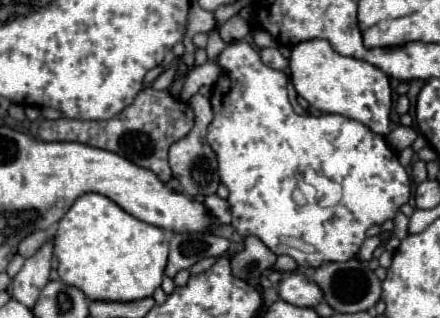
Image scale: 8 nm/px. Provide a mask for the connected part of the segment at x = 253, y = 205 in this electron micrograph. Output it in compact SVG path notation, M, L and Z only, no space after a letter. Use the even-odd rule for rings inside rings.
M246 41L228 43L226 49L220 53L220 57L218 57L216 63L222 69L222 75L218 77L218 81L216 81L214 89L212 89L212 97L210 97L212 107L216 111L214 111L212 125L208 125L208 143L210 143L210 147L218 155L220 181L230 191L228 203L230 203L230 209L232 209L232 227L240 235L256 235L256 237L260 237L264 241L264 245L268 245L276 255L290 255L304 269L308 269L308 267L320 267L324 261L348 261L348 259L352 259L358 253L358 249L360 249L360 245L362 245L362 241L366 237L366 231L372 225L382 225L386 219L392 219L396 215L396 211L400 209L400 205L404 205L410 199L410 179L408 179L406 169L400 165L398 155L392 151L390 145L386 145L386 139L382 139L376 133L372 137L372 131L368 127L364 127L362 123L358 123L358 121L346 119L342 115L320 115L320 117L314 117L314 115L298 115L292 109L290 101L288 101L288 91L286 91L288 81L286 81L286 75L280 73L280 71L276 71L276 69L272 69L272 67L268 67L268 65L264 65L262 59L260 59L260 51L256 47L252 47L250 43L246 43ZM306 167L312 167L318 175L324 175L330 181L338 183L344 189L342 201L338 201L332 207L320 205L320 197L316 195L316 189L314 187L308 187L308 183L304 181L304 169Z

